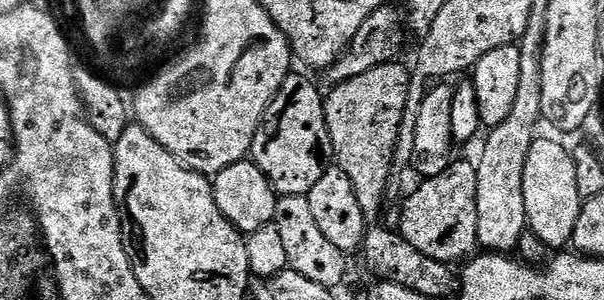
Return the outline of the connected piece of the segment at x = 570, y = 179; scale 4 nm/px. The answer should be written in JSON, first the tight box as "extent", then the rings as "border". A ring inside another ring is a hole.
{"extent":[522,136,582,250],"border":[[[537,136],[530,147],[530,155],[526,155],[522,195],[526,195],[528,229],[549,250],[563,250],[571,242],[582,204],[582,198],[578,195],[578,178],[574,172],[572,149],[552,137]]]}

